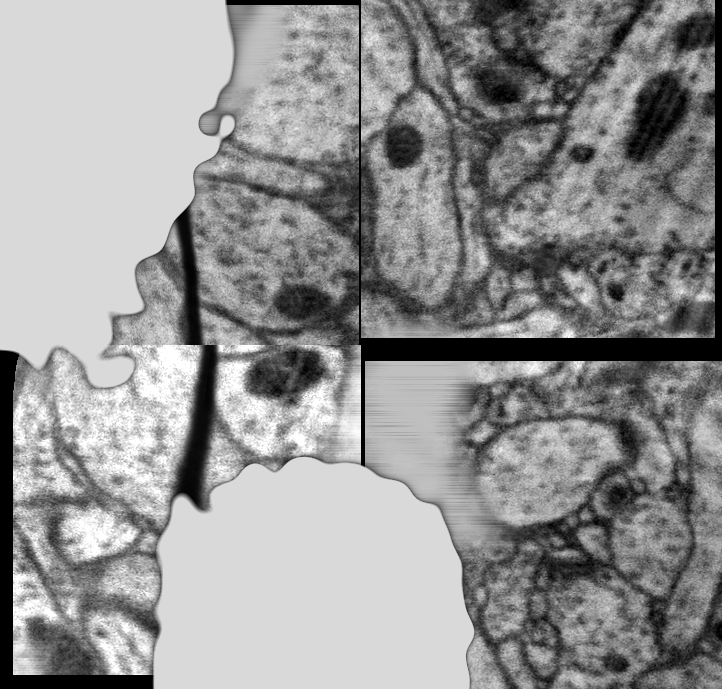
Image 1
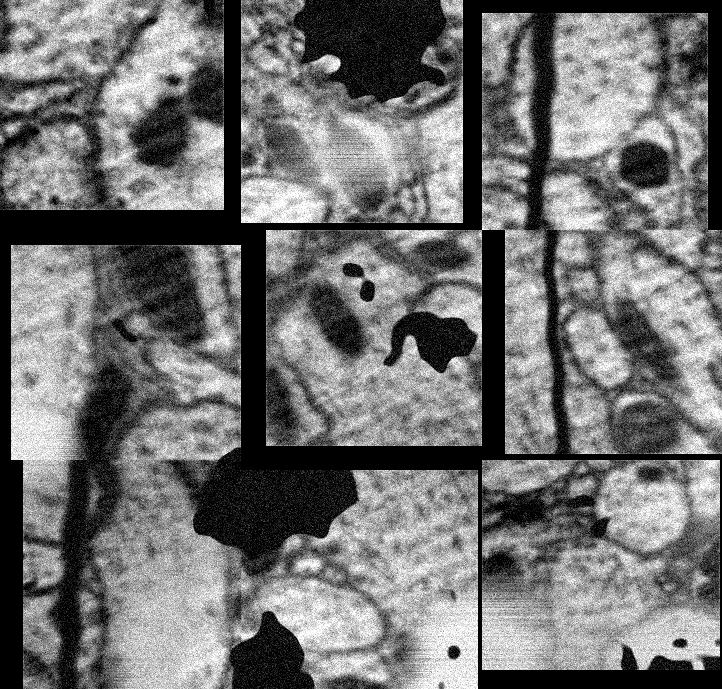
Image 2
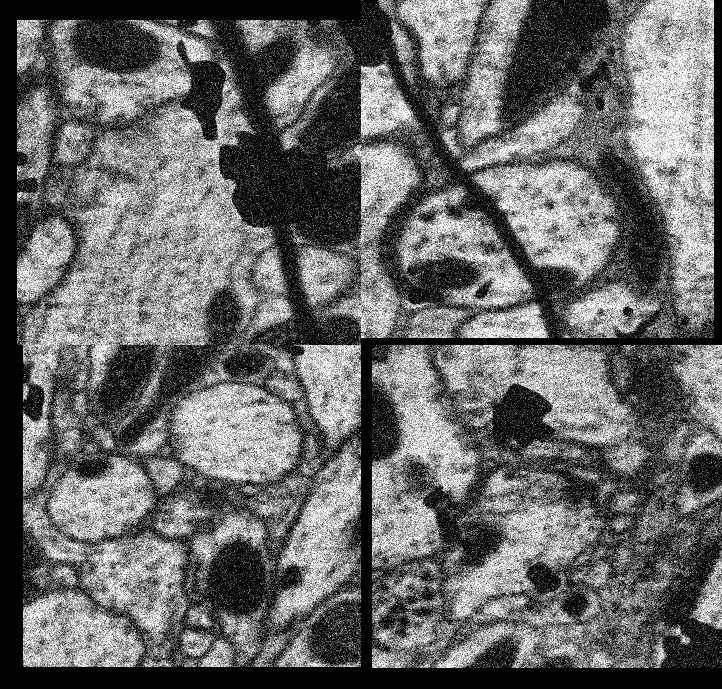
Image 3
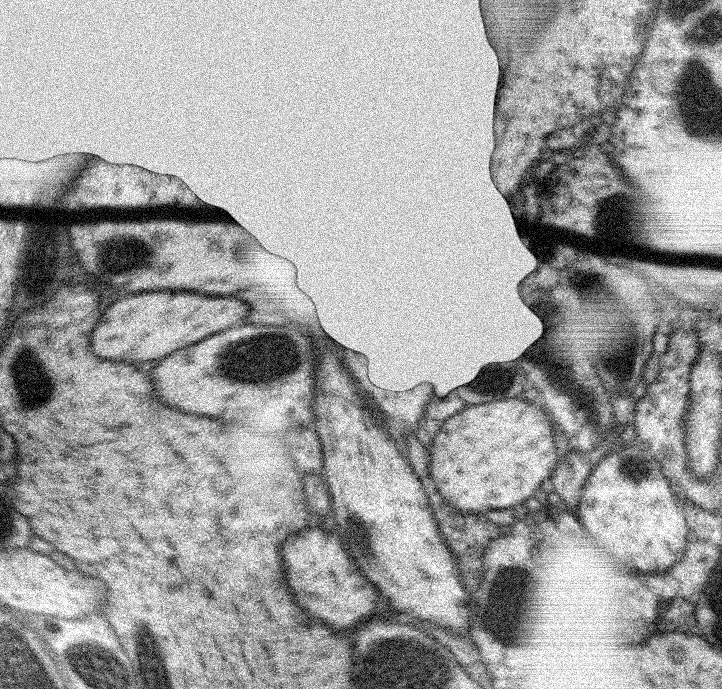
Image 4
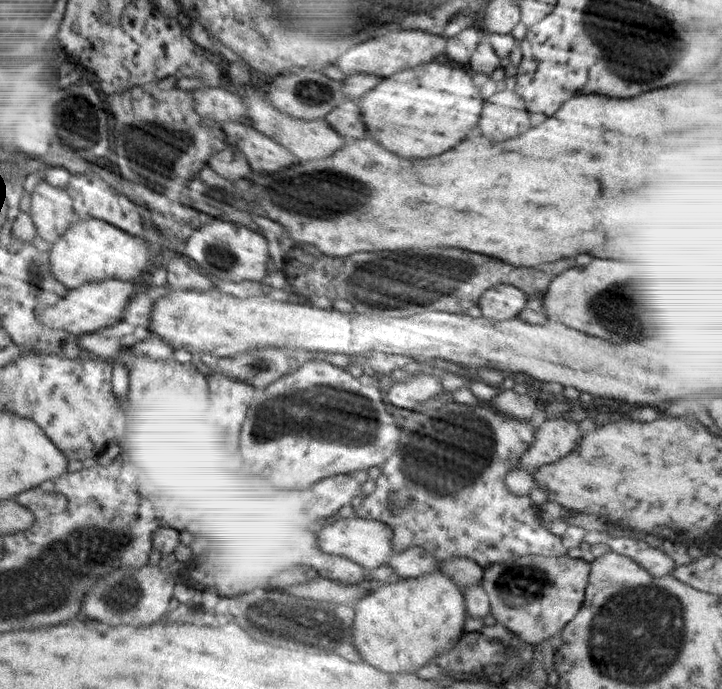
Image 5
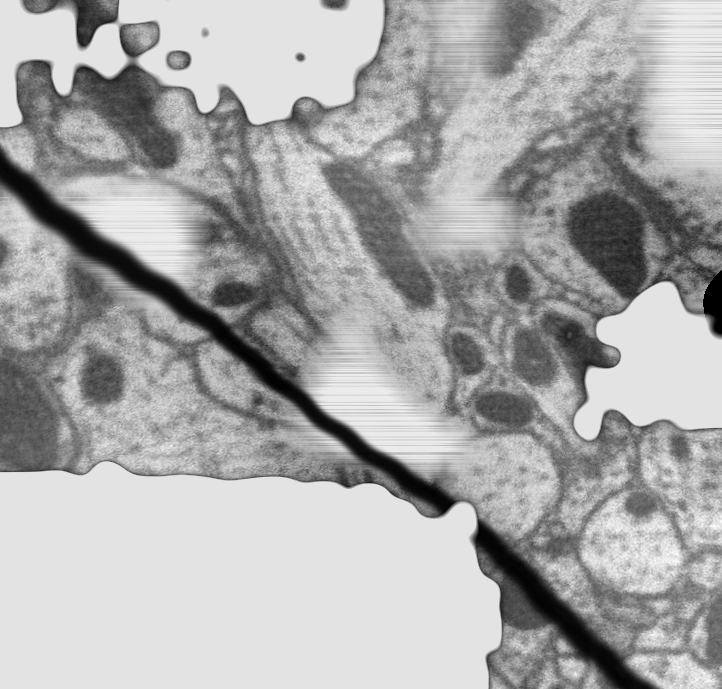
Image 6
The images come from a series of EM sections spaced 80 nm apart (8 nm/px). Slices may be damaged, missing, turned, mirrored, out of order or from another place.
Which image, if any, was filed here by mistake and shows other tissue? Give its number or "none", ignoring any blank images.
5

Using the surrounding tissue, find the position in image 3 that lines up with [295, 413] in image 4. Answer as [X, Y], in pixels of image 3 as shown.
[92, 101]

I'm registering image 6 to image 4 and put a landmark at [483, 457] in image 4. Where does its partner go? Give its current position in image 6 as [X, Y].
[500, 487]

